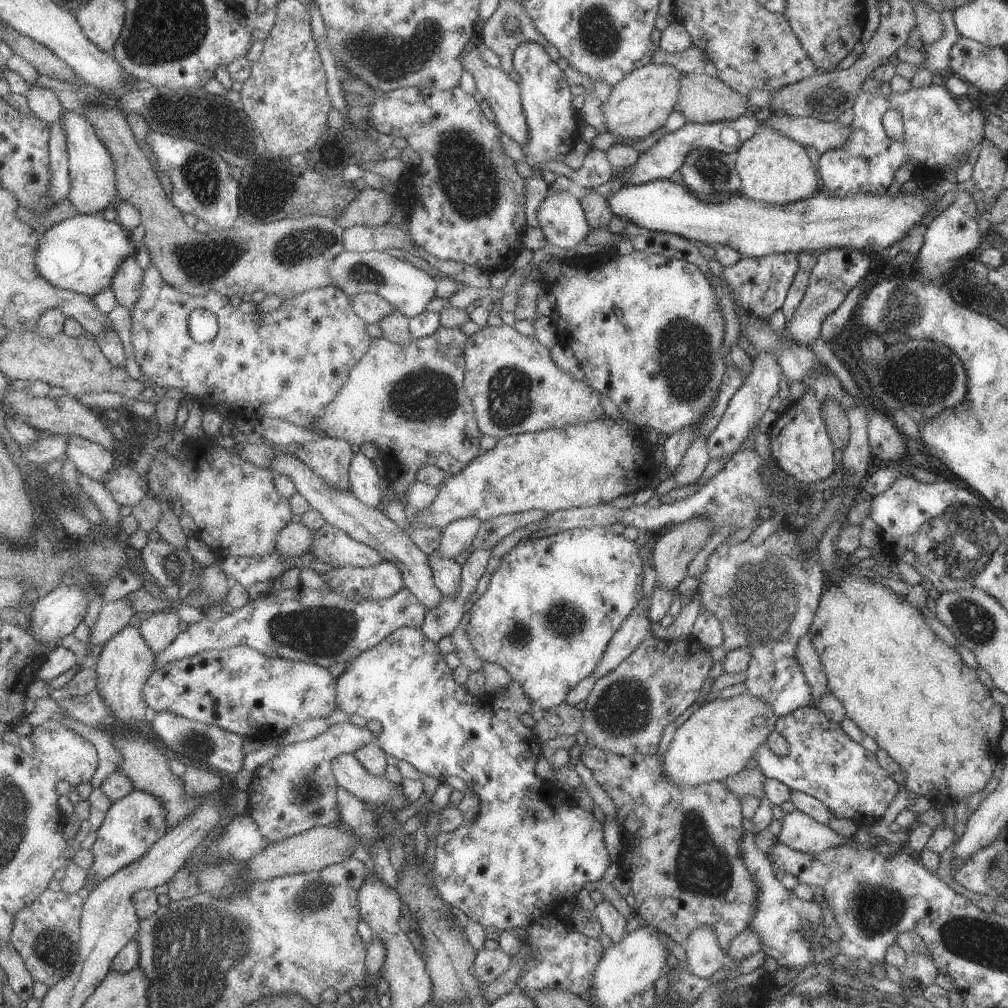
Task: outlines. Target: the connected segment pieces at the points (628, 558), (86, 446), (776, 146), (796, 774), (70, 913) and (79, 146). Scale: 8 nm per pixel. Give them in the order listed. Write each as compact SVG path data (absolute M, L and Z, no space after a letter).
M603 526L566 529L556 531L555 534L544 532L530 537L529 540L519 541L507 554L499 558L499 566L491 574L485 592L475 600L469 610L470 617L469 623L466 625L466 634L475 654L483 663L501 666L509 674L511 681L517 682L523 688L525 695L536 707L545 711L559 706L564 702L569 690L572 690L577 683L593 673L611 636L619 629L621 622L629 616L629 612L632 612L633 608L639 604L643 595L643 564L641 557L639 557L639 549L640 546L637 546L633 541L629 541L619 534L614 534L609 527L603 528Z
M69 436L67 442L67 459L79 473L102 482L104 475L113 470L115 456L105 446L79 436Z
M761 127L745 140L733 155L733 160L740 180L739 193L753 201L783 206L814 196L821 190L805 148L771 128Z
M813 704L781 716L776 720L775 731L785 738L789 752L787 756L775 756L765 742L755 748L752 759L765 778L817 798L837 819L861 820L866 828L882 821L889 802L899 793L899 786L877 763L874 753L850 740L839 724L828 720Z
M48 889L36 902L15 914L12 944L35 981L47 985L49 989L65 980L79 960L84 902L79 894Z
M65 110L63 122L70 156L71 192L68 200L80 214L95 215L119 200L116 162L84 113Z

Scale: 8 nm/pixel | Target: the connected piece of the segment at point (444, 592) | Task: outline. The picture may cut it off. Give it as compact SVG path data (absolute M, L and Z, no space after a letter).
M437 552L427 555L432 580L442 596L455 596L459 592L461 565L456 560L439 556Z

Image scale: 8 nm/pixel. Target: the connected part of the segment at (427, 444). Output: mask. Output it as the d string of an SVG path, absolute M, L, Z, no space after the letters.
M439 326L430 336L411 338L407 346L388 342L383 337L370 337L367 352L351 368L345 384L337 390L333 400L321 408L321 416L307 426L319 428L323 430L324 436L343 440L349 445L359 446L366 442L374 444L385 462L393 462L397 466L393 470L399 470L399 476L391 478L393 483L381 483L383 496L376 508L381 513L389 504L389 500L397 500L407 508L405 490L416 482L415 474L421 466L437 466L449 476L463 470L481 453L479 440L482 435L477 428L471 400L463 388L465 340L469 340L469 336L459 327L443 326Z

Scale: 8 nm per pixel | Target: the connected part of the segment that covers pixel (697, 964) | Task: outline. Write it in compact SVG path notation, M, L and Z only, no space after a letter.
M699 926L699 928L695 928L687 936L686 942L683 944L683 949L685 951L685 957L682 959L682 963L687 972L697 978L708 979L716 971L725 966L727 957L721 952L721 948L717 944L717 938L715 938L715 932L713 932L712 926Z

